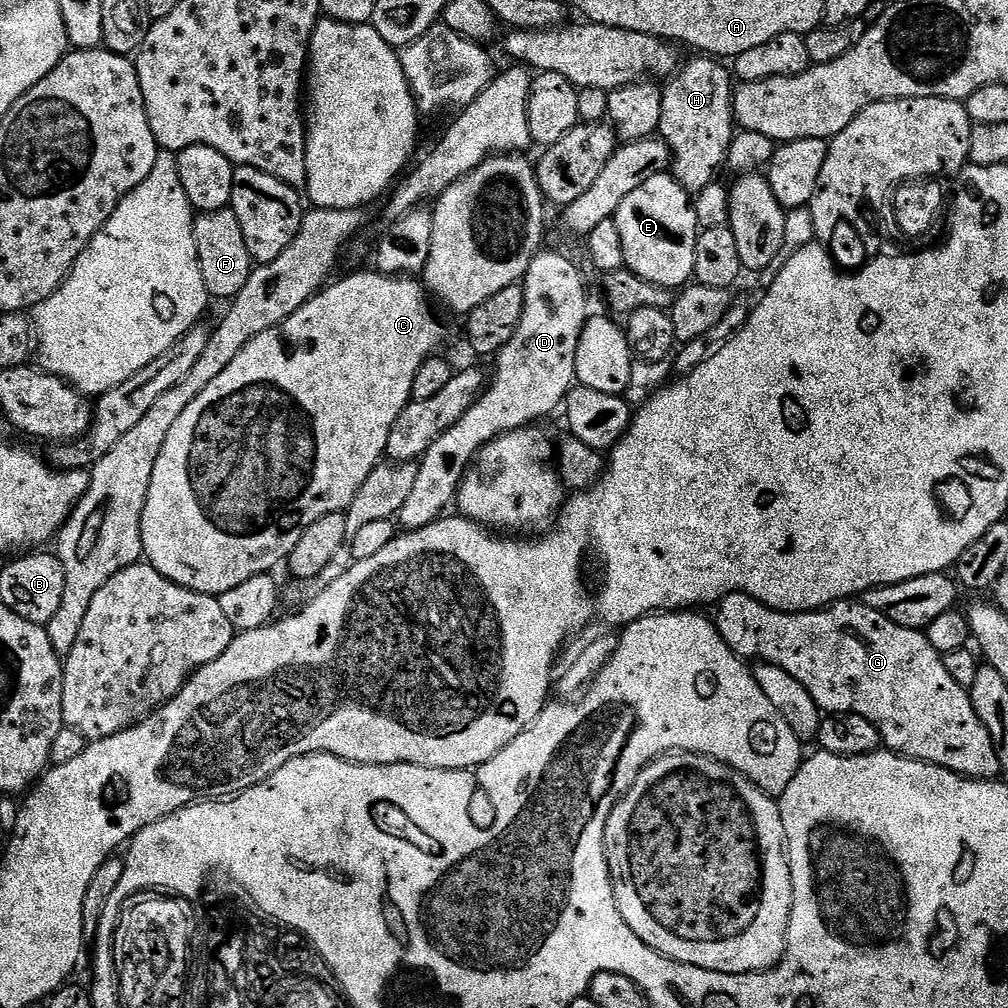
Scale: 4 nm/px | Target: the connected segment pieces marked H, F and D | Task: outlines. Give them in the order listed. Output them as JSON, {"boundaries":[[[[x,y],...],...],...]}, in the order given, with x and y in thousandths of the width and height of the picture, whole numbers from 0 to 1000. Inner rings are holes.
{"boundaries":[[[[690,58],[678,64],[671,74],[666,76],[657,87],[657,121],[653,132],[654,138],[667,150],[666,174],[685,192],[700,188],[700,185],[711,182],[714,166],[719,166],[722,150],[728,134],[728,112],[726,96],[728,94],[728,75],[717,67],[710,58]]],[[[229,205],[221,206],[215,210],[197,211],[192,224],[192,240],[200,268],[200,280],[204,280],[207,295],[214,297],[215,294],[216,297],[222,298],[221,300],[229,299],[240,288],[240,284],[244,284],[252,265],[248,248],[244,248],[244,236],[240,236],[240,224],[236,224],[236,216],[230,211]]],[[[537,248],[526,260],[524,270],[519,279],[520,307],[518,308],[518,319],[514,319],[514,327],[510,327],[510,335],[498,343],[498,347],[490,354],[492,366],[483,378],[482,384],[476,390],[476,394],[442,427],[417,453],[415,459],[415,474],[411,478],[409,489],[403,493],[403,502],[399,502],[395,513],[398,525],[410,528],[419,522],[427,522],[433,516],[438,515],[445,507],[444,499],[451,497],[456,480],[460,477],[465,464],[480,443],[488,437],[501,433],[503,429],[509,429],[515,425],[531,422],[539,413],[544,413],[548,408],[555,406],[563,393],[563,388],[571,381],[571,352],[573,351],[573,335],[579,326],[585,313],[583,307],[583,290],[579,287],[579,278],[571,267],[567,258],[563,258],[556,250],[543,250]]]]}

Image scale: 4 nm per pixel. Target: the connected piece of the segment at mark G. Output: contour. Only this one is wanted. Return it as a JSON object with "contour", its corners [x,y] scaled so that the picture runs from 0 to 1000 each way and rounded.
{"contour":[[[728,587],[725,591],[719,591],[717,595],[713,596],[710,605],[710,611],[708,610],[710,626],[722,639],[725,647],[742,657],[767,659],[780,665],[780,669],[792,673],[792,677],[796,677],[796,681],[800,681],[800,685],[804,685],[804,692],[808,692],[814,707],[846,706],[859,712],[872,724],[878,743],[895,750],[902,750],[904,754],[918,754],[921,758],[930,758],[944,766],[949,766],[952,770],[959,770],[966,774],[988,774],[992,770],[992,757],[990,756],[990,748],[986,744],[986,736],[966,704],[961,684],[950,681],[950,677],[946,677],[946,673],[942,673],[942,665],[938,665],[936,650],[929,647],[927,641],[923,641],[920,630],[916,626],[891,621],[887,617],[883,617],[883,613],[871,609],[871,605],[863,605],[856,597],[830,597],[808,607],[772,607],[768,603],[761,603],[757,597],[749,595],[747,591],[742,591],[739,587]]]}

